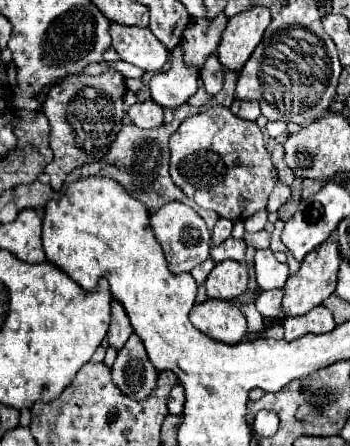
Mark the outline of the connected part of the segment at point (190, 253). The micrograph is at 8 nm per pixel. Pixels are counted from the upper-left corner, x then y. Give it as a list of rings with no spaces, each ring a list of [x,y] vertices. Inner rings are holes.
[[[178,201],[162,205],[162,209],[158,209],[156,213],[150,215],[150,227],[154,231],[156,241],[160,243],[162,251],[164,251],[168,269],[172,273],[192,271],[196,265],[200,265],[202,261],[206,261],[210,257],[210,233],[206,229],[206,223],[188,205],[178,203]]]

